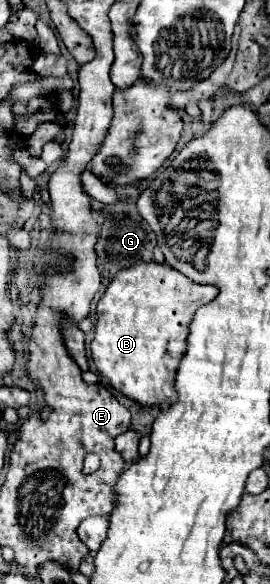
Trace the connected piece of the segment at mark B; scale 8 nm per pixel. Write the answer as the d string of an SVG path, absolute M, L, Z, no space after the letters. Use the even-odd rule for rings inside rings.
M144 262L120 270L96 304L96 332L90 350L98 372L106 376L118 392L142 406L170 404L174 400L174 376L182 356L186 354L186 338L192 316L200 306L214 300L216 294L218 288L210 284L196 284L168 264Z

